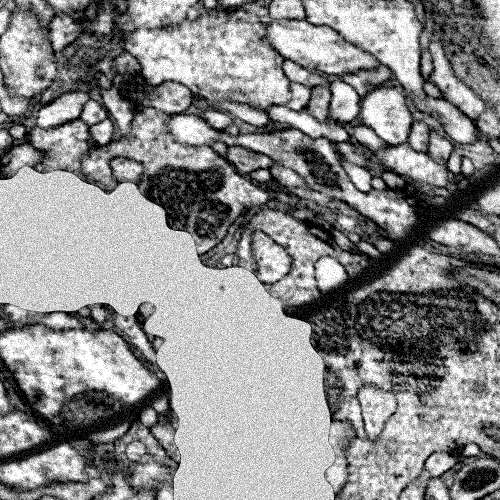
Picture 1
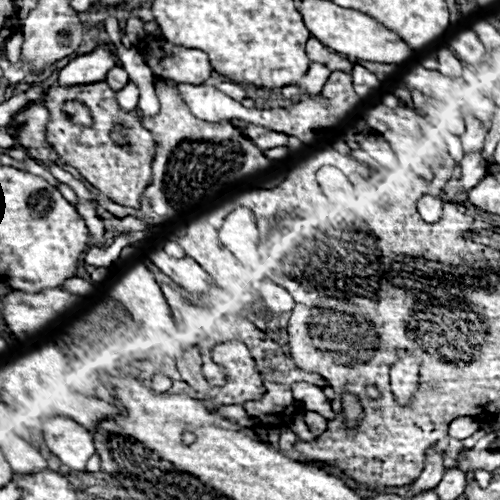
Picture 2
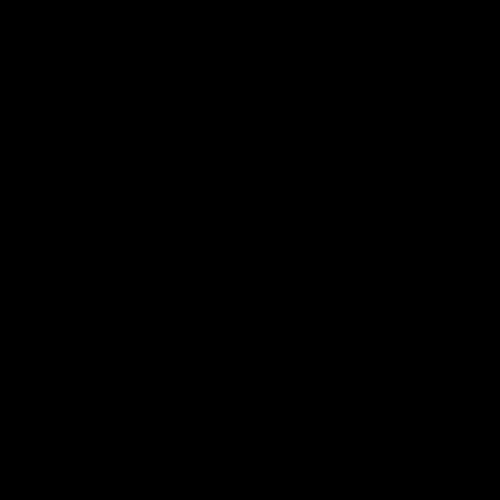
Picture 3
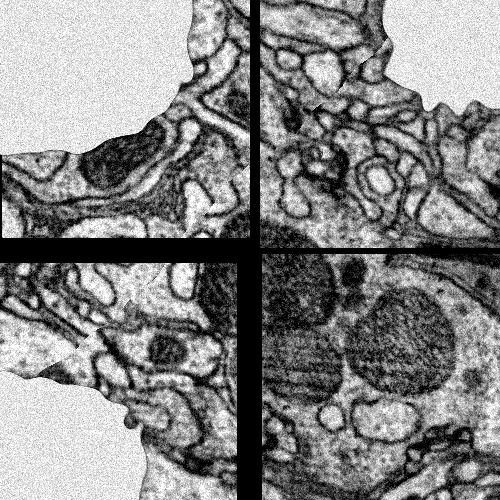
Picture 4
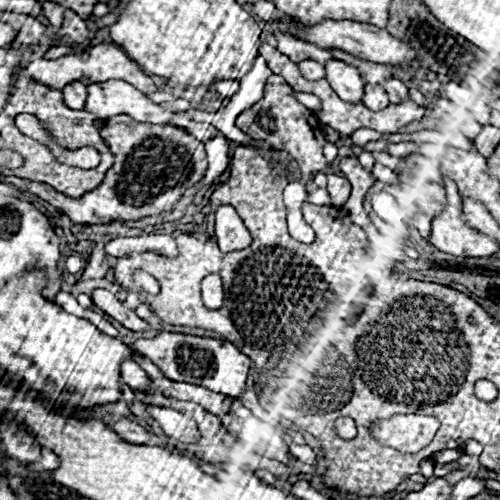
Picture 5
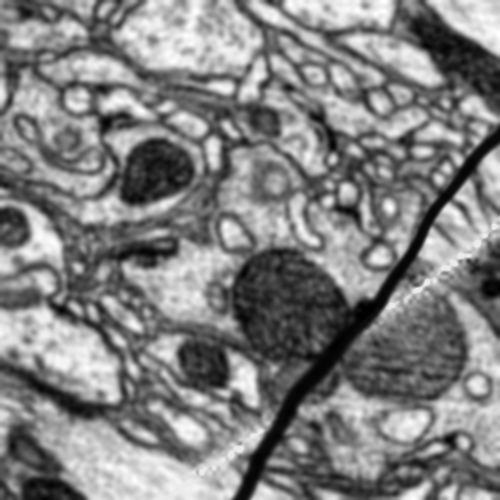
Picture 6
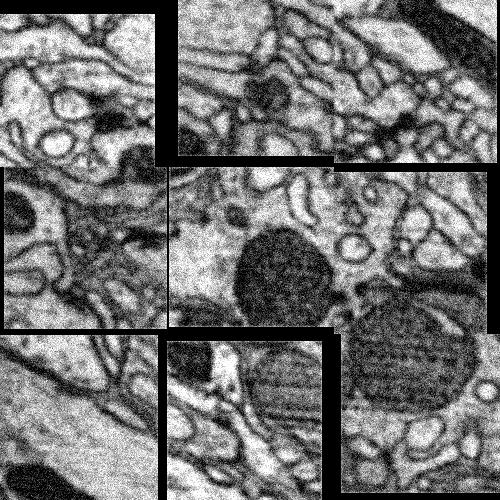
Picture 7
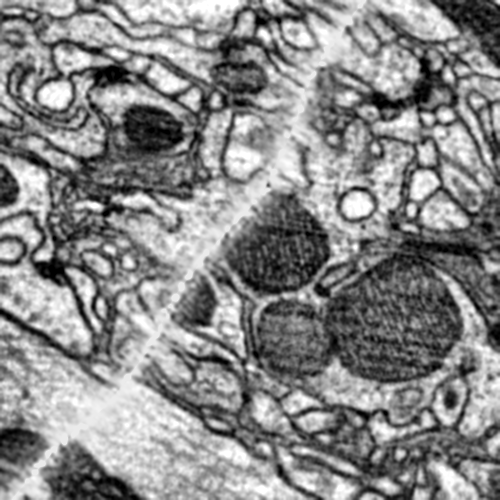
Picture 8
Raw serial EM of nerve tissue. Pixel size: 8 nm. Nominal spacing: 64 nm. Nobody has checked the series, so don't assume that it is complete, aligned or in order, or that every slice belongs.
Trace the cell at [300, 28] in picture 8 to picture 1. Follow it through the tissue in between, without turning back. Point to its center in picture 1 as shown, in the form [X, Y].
[345, 104]

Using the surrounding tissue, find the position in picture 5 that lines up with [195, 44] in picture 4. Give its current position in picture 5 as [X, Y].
[229, 65]

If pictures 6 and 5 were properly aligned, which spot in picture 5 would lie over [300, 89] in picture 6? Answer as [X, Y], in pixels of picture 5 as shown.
[294, 84]

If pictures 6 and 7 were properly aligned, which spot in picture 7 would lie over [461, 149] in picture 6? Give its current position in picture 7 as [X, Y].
[452, 129]

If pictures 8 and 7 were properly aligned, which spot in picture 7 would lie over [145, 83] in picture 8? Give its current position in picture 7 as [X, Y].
[145, 128]

